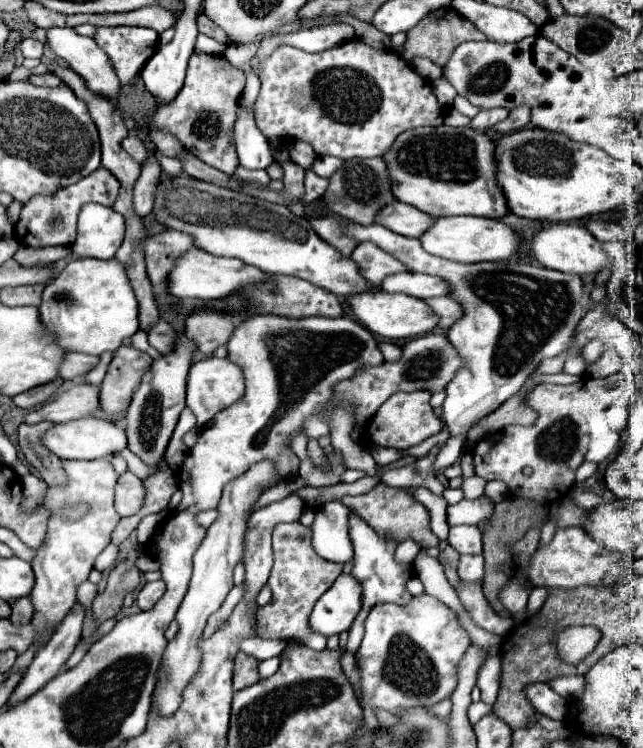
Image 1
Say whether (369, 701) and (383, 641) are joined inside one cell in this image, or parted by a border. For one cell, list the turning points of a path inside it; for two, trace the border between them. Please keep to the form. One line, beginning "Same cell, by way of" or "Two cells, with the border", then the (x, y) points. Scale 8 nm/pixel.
Same cell, by way of (374, 681)

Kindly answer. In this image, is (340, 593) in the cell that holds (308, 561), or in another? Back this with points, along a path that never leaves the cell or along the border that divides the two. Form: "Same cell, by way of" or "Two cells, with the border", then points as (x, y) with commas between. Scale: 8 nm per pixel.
Two cells, with the border (326, 637), (310, 627), (310, 617), (313, 608), (320, 601), (321, 596), (331, 589), (331, 586), (342, 574)

